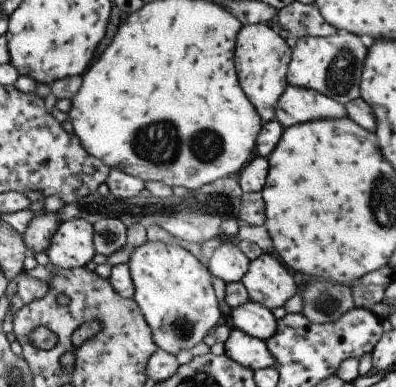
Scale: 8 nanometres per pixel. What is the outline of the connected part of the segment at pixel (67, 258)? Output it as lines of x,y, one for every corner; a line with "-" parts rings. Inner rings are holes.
87,219
62,222
47,251
52,265
67,270
84,268
97,254
94,236
94,224

